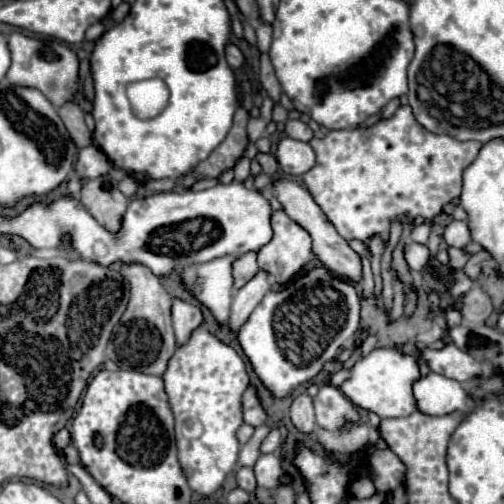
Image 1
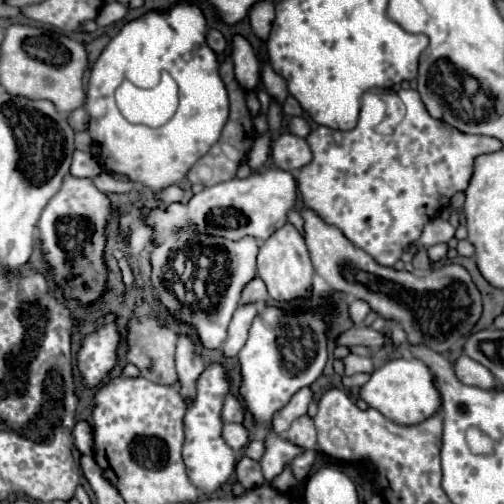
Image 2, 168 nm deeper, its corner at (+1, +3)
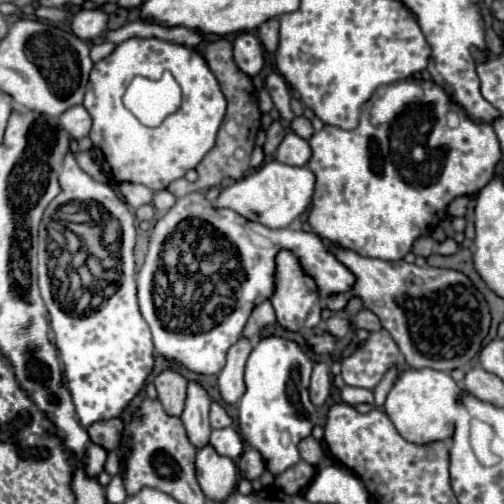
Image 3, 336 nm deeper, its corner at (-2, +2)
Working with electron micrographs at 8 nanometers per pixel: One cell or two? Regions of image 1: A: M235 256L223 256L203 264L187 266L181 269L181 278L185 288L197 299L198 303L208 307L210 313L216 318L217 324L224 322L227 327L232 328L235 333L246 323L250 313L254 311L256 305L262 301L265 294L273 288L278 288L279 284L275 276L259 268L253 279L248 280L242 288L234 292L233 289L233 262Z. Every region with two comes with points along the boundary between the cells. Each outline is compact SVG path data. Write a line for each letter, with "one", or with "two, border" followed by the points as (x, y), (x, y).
A: two, border (234, 292), (230, 302), (227, 324)

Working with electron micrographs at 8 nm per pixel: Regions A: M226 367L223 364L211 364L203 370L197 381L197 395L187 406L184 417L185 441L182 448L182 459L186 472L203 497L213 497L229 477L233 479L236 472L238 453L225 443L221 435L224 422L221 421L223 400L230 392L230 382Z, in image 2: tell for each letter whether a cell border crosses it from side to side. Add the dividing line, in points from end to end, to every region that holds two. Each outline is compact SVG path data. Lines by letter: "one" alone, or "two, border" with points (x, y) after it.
A: one

